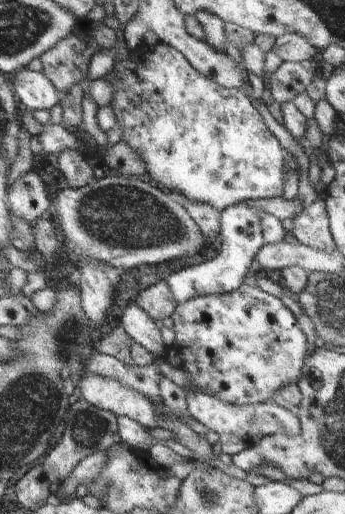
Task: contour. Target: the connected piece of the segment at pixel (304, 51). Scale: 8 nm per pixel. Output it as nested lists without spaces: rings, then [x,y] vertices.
[[[297,33],[283,34],[275,38],[275,43],[271,43],[270,52],[275,53],[281,62],[297,61],[300,63],[303,59],[308,59],[312,62],[318,62],[319,51],[315,47],[311,47],[307,43],[307,39],[303,39]]]

